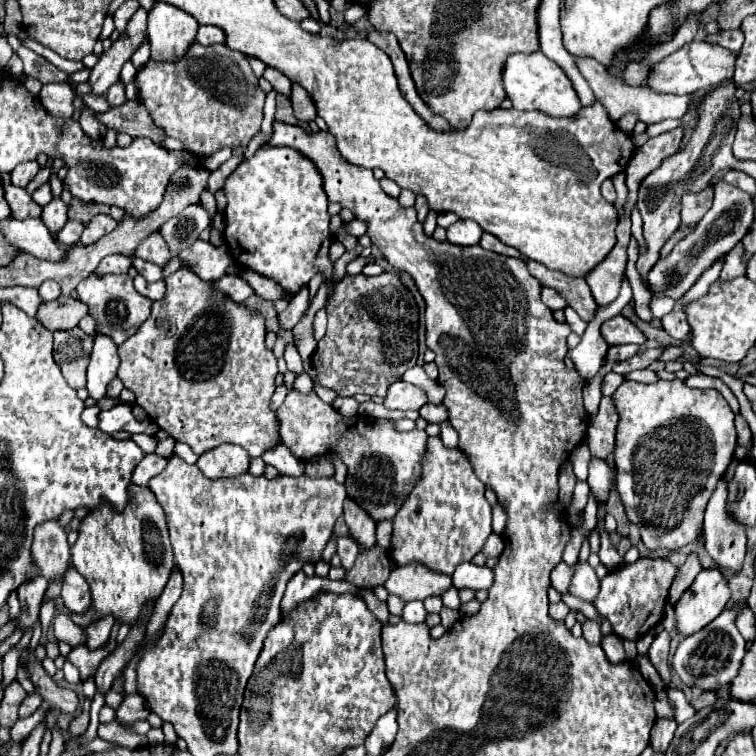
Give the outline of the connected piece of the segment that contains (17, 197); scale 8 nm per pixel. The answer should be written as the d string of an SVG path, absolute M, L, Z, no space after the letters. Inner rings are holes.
M13 184L5 186L5 200L11 206L11 214L15 218L41 218L41 206L33 202L31 194L25 188L17 188Z

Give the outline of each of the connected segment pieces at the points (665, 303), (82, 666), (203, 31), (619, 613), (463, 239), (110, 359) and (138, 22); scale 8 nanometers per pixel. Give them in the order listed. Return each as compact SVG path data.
M653 296L649 302L649 308L655 318L663 318L667 312L671 312L669 308L673 308L673 300L667 296Z
M111 630L111 638L109 638L109 642L105 646L101 646L97 650L89 650L86 644L73 646L69 656L67 656L67 660L71 660L79 668L81 681L84 681L87 679L87 676L91 676L97 670L99 662L115 650L115 646L117 646L117 636L113 638L113 630Z
M199 26L197 42L203 44L203 46L209 46L209 44L225 44L225 32L221 32L219 28L213 28L213 26Z
M639 558L635 564L623 564L617 572L611 572L601 580L601 592L595 600L595 606L601 616L611 622L617 636L637 640L661 620L667 592L675 574L677 568L667 558Z
M457 220L453 226L447 228L447 240L459 246L473 246L481 240L481 226L473 220Z
M97 334L91 352L91 362L87 368L87 390L91 398L99 400L105 396L107 384L117 376L117 368L119 368L117 344L113 344L109 336Z
M139 8L127 24L127 36L121 36L117 42L113 42L111 50L103 52L101 60L95 64L95 68L91 68L89 76L91 94L103 96L119 80L121 66L141 46L141 42L145 40L145 30L147 30L147 10Z

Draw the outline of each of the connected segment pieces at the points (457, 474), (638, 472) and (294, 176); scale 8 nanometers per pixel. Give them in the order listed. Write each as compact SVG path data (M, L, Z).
M429 436L425 460L421 462L421 480L417 480L413 492L393 518L389 546L393 562L397 566L417 562L433 572L453 574L461 562L469 562L481 552L489 534L491 506L485 500L485 484L477 478L461 450L451 450L443 446L439 436Z
M679 378L657 380L653 384L627 380L613 394L613 404L619 412L615 442L617 490L627 518L639 526L641 540L649 550L675 550L691 544L701 532L705 506L733 460L733 452L737 448L737 430L733 424L735 414L717 390L689 388L685 380Z
M263 146L255 152L253 158L237 166L237 170L227 178L223 190L229 200L225 208L225 240L235 262L277 280L291 294L297 294L297 290L317 272L321 272L325 280L333 278L333 264L327 258L331 246L327 196L323 192L321 176L309 158L291 148Z

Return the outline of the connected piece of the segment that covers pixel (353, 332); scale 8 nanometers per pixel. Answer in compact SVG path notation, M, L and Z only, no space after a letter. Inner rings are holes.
M383 272L379 276L345 276L335 284L331 300L327 302L329 330L319 340L319 346L311 358L315 368L315 380L337 392L337 396L385 396L387 388L397 382L405 370L417 364L417 328L419 328L419 312L411 292L401 284L395 272Z

